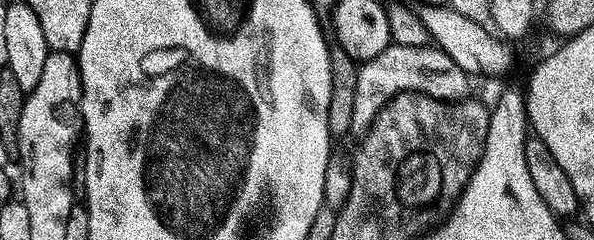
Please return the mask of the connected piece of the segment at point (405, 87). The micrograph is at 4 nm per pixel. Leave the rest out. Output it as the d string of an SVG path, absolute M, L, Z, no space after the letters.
M392 44L377 59L366 62L360 68L357 79L357 104L353 106L352 134L362 139L373 127L381 110L402 93L423 93L438 101L466 101L472 96L472 78L449 55L442 53L437 47L418 49L417 47L401 47Z

